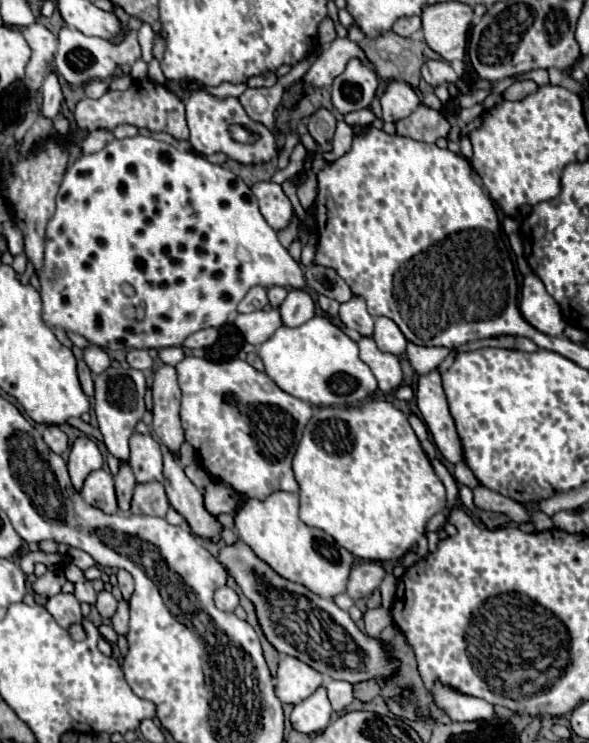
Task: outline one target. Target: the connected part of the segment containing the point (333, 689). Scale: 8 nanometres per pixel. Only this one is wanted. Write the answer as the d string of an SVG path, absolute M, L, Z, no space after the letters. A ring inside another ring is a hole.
M326 680L326 690L328 690L328 700L332 704L334 712L344 710L352 700L352 684L350 682L342 682L342 680Z

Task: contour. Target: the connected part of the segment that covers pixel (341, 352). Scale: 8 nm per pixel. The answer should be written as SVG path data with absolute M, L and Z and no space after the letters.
M314 316L298 328L280 326L274 336L258 348L258 354L266 366L266 374L284 392L314 406L356 404L370 398L378 388L374 374L358 358L358 344L322 316Z

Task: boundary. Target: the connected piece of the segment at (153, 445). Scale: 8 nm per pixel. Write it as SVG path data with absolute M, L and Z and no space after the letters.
M150 434L130 436L130 468L136 482L162 482L162 450Z

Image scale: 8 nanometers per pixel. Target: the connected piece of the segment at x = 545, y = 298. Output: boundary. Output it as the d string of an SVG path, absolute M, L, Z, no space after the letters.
M536 274L524 278L520 292L520 314L530 326L548 336L560 336L566 326L558 304L546 292L544 284Z

